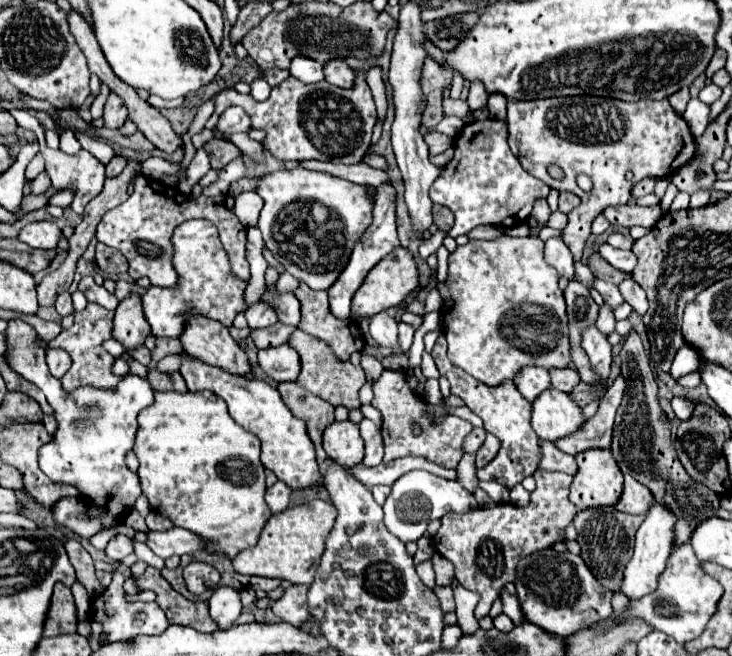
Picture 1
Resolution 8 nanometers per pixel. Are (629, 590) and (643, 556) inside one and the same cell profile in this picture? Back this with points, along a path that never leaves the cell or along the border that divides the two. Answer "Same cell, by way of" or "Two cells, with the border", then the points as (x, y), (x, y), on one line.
Same cell, by way of (639, 578)

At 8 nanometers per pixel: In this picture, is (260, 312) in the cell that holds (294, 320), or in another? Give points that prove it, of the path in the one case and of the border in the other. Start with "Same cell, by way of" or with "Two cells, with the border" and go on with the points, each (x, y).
Two cells, with the border (262, 298), (266, 299), (267, 303), (272, 303), (274, 305), (275, 311), (278, 313), (279, 321)

